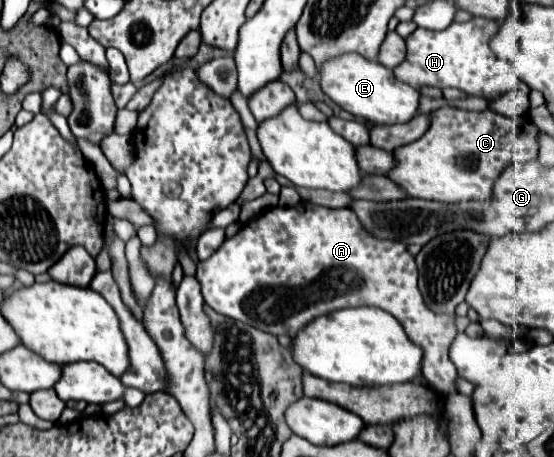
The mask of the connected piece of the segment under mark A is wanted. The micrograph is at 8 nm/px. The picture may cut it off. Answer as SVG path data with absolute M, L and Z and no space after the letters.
M311 202L291 208L269 208L265 214L261 214L261 218L253 218L233 238L227 238L211 258L199 262L197 280L201 282L205 302L215 312L225 314L233 320L247 322L273 336L295 336L297 330L311 322L315 316L323 316L333 310L349 306L381 308L397 318L413 344L419 344L423 348L423 376L427 382L445 396L455 394L453 382L457 378L457 370L449 360L449 346L457 334L455 316L435 314L423 304L421 292L417 288L415 258L399 242L375 240L359 224L357 216L349 208L325 208Z

